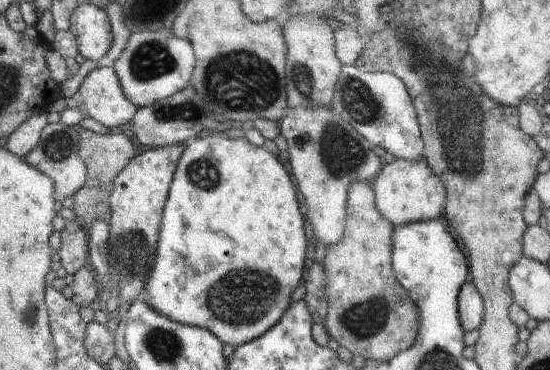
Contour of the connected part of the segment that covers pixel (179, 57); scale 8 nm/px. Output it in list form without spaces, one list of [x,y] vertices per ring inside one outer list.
[[[159,28],[157,32],[131,33],[121,57],[114,62],[113,68],[120,77],[125,96],[137,108],[145,108],[183,90],[191,80],[193,66],[195,66],[195,56],[191,44]]]

